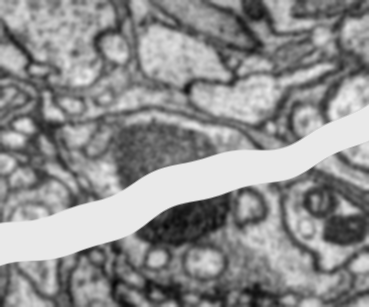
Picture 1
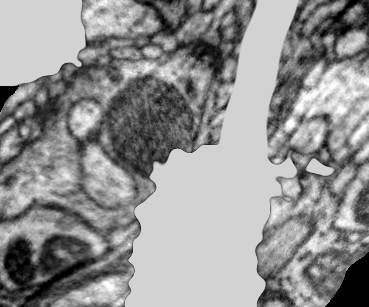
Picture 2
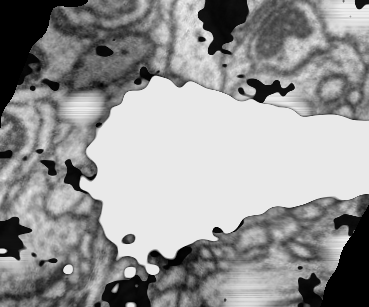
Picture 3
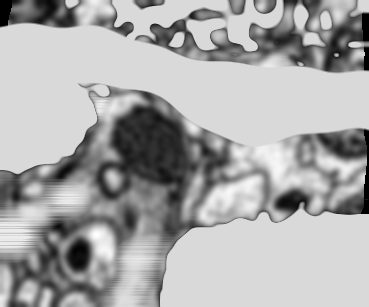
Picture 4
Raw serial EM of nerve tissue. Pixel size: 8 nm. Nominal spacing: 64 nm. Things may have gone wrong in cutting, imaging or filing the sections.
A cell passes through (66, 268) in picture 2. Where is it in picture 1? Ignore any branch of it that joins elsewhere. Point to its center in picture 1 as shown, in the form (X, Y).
(332, 226)

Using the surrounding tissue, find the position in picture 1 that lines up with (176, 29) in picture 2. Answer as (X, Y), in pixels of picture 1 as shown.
(63, 189)

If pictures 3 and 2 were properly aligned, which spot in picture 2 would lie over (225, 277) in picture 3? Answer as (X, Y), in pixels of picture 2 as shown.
(139, 29)

